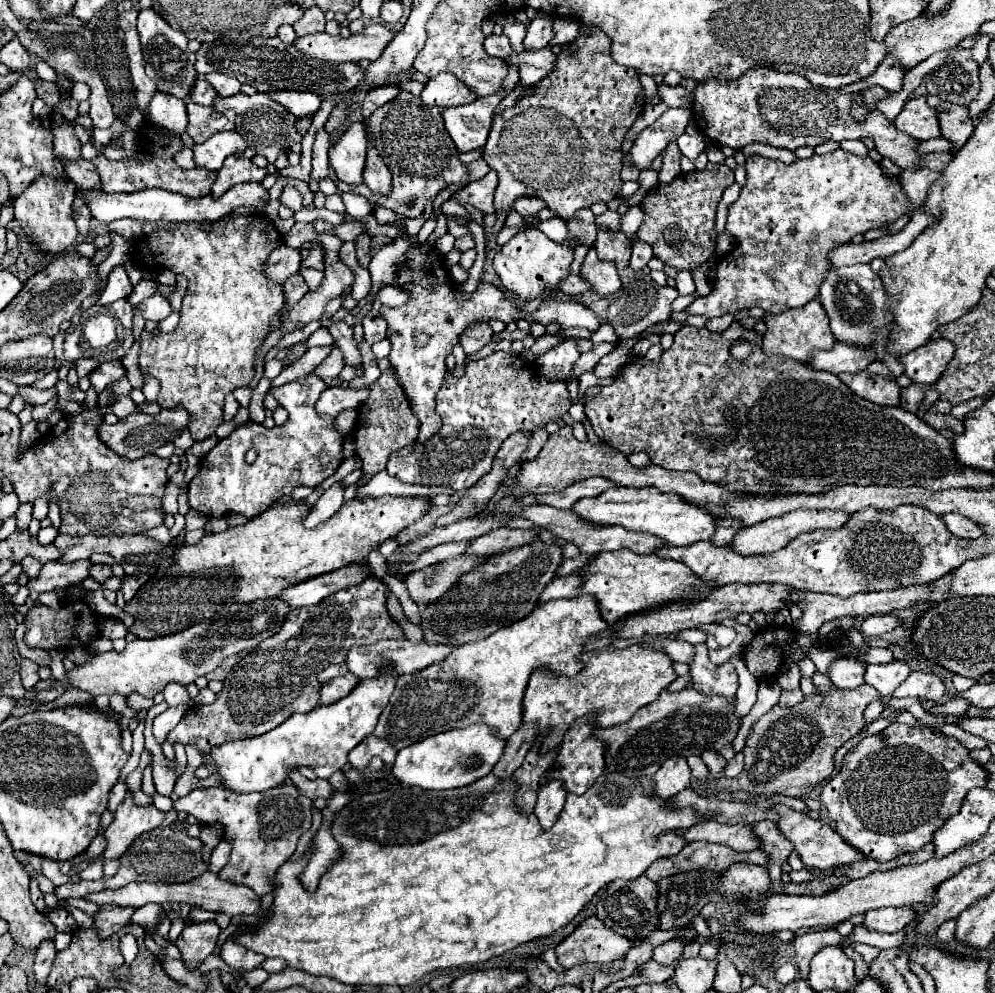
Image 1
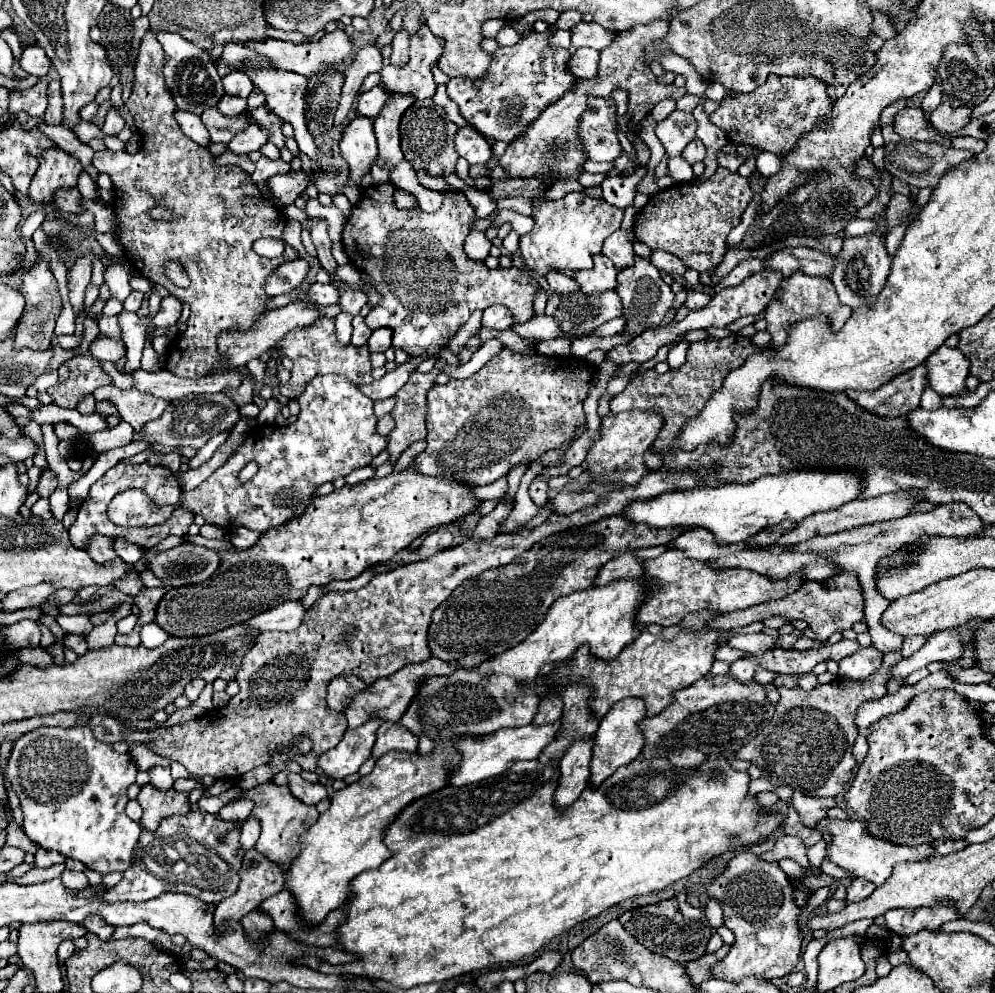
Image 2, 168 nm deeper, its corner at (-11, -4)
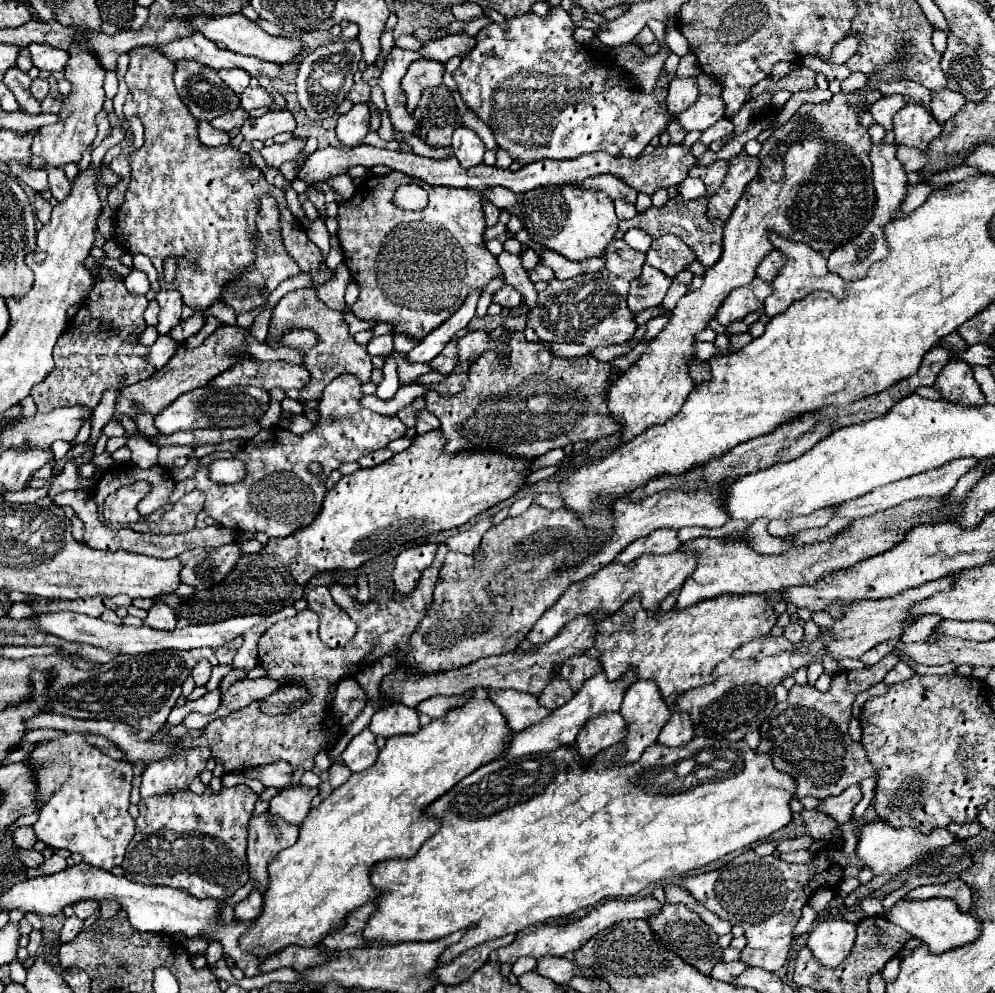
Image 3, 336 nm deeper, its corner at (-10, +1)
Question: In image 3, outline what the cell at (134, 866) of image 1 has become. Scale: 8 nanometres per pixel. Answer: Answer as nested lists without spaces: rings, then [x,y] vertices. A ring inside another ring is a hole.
[[[237,784],[233,788],[223,786],[219,792],[213,792],[211,786],[207,786],[203,794],[193,794],[191,790],[179,790],[151,798],[141,798],[139,816],[135,818],[135,836],[129,842],[125,860],[121,864],[125,876],[129,880],[151,886],[179,888],[195,898],[213,898],[219,902],[231,898],[249,880],[249,864],[245,848],[247,848],[247,822],[253,816],[255,802],[257,794],[245,784]]]

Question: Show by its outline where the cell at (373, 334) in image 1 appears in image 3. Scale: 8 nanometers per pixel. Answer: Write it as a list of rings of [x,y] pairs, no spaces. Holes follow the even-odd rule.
[[[385,334],[385,336],[375,336],[369,344],[367,344],[367,352],[371,356],[389,356],[393,350],[393,336]]]

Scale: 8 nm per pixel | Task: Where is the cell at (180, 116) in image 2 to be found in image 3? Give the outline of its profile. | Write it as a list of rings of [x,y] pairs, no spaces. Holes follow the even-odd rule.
[[[199,122],[199,138],[205,146],[223,146],[223,144],[231,142],[227,132],[215,130],[209,122]]]

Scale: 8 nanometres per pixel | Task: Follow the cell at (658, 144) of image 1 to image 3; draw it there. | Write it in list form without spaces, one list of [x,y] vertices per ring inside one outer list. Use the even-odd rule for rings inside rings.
[[[701,94],[691,108],[683,110],[677,116],[677,122],[687,132],[693,132],[693,130],[707,130],[707,128],[711,128],[723,116],[725,116],[725,102],[721,100],[721,96]]]

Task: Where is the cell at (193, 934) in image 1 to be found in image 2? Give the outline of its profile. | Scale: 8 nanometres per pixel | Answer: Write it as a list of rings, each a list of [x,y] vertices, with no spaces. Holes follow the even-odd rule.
[[[248,849],[240,867],[238,891],[216,905],[216,929],[224,931],[228,921],[240,921],[260,905],[260,899],[264,901],[280,889],[284,889],[284,873],[280,873],[280,869],[276,869],[276,865],[272,865],[270,861],[264,861],[264,857],[256,853],[256,849]]]

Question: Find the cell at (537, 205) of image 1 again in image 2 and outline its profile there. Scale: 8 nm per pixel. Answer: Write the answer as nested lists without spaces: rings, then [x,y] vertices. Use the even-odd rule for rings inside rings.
[[[508,197],[504,201],[498,201],[498,209],[512,209],[522,215],[532,215],[532,201],[526,197]]]

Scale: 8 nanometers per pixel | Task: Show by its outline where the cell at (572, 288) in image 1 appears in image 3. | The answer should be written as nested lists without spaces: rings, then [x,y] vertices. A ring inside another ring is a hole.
[[[537,264],[537,266],[535,266],[531,272],[527,272],[527,276],[529,276],[529,280],[531,280],[531,282],[539,282],[539,280],[549,282],[549,280],[553,278],[553,272],[551,272],[547,266]]]

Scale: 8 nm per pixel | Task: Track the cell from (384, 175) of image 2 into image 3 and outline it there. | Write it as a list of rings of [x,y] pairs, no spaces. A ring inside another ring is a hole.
[[[419,58],[411,62],[405,78],[401,80],[401,88],[407,94],[407,110],[413,110],[419,102],[419,92],[429,86],[439,86],[443,80],[445,68],[437,60]]]

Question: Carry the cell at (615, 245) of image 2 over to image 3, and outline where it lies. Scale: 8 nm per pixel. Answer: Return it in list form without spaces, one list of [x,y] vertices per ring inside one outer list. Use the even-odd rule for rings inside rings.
[[[613,240],[607,246],[603,258],[605,258],[603,276],[575,276],[563,282],[551,280],[547,282],[547,288],[537,294],[537,306],[529,310],[527,326],[537,332],[541,342],[551,342],[551,344],[553,342],[567,342],[567,344],[577,342],[589,348],[597,348],[597,346],[609,346],[609,344],[623,344],[633,338],[637,330],[637,322],[635,322],[635,314],[627,308],[627,294],[629,294],[631,280],[635,280],[641,272],[645,254],[629,248],[625,240]]]

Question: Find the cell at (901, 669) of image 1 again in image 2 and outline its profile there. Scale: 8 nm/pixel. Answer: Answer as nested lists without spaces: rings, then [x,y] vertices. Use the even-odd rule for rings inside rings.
[[[954,631],[934,633],[920,651],[902,659],[894,667],[890,667],[890,677],[906,679],[914,671],[926,667],[932,661],[956,661],[962,655],[962,643]]]

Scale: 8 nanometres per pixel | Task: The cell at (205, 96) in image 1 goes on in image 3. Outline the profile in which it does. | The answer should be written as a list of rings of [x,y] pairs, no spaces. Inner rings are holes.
[[[257,86],[257,88],[247,88],[243,94],[241,94],[241,108],[245,110],[253,110],[253,108],[269,108],[273,106],[273,96]]]

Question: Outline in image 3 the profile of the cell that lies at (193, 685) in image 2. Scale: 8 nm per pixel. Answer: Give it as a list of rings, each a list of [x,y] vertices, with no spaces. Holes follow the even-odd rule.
[[[201,658],[201,660],[197,662],[197,666],[193,668],[193,678],[195,678],[197,686],[205,686],[205,684],[209,682],[211,670],[213,670],[213,666],[211,666],[211,662],[207,662],[205,658]]]

